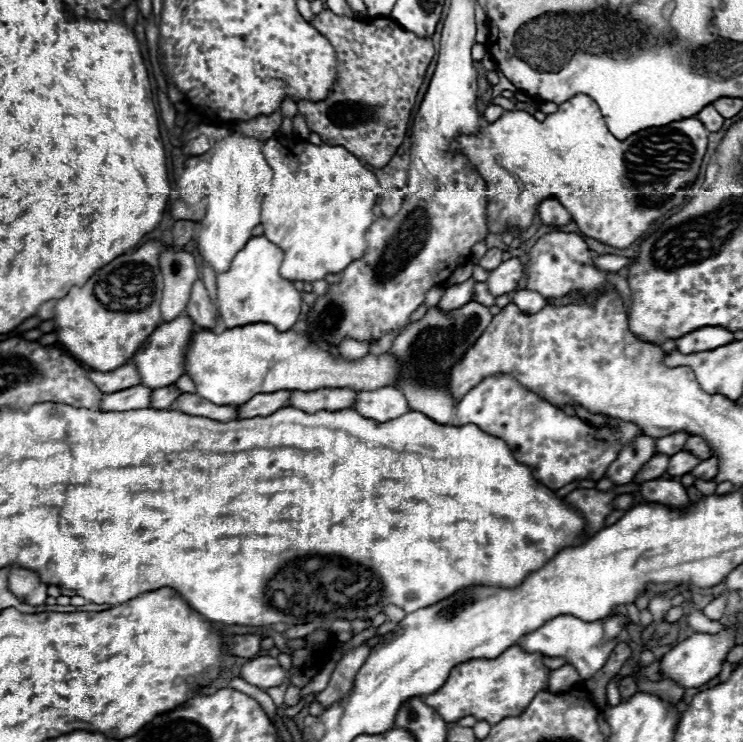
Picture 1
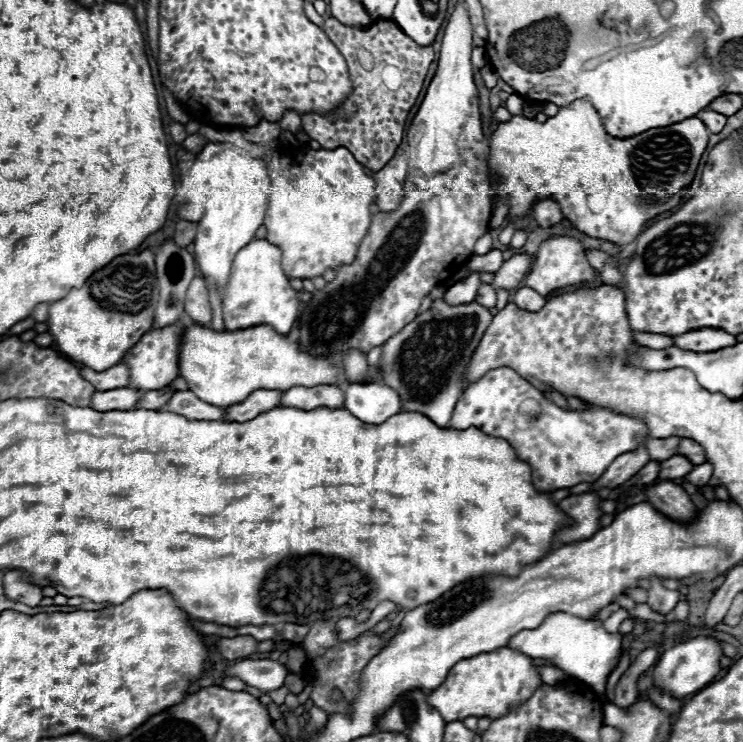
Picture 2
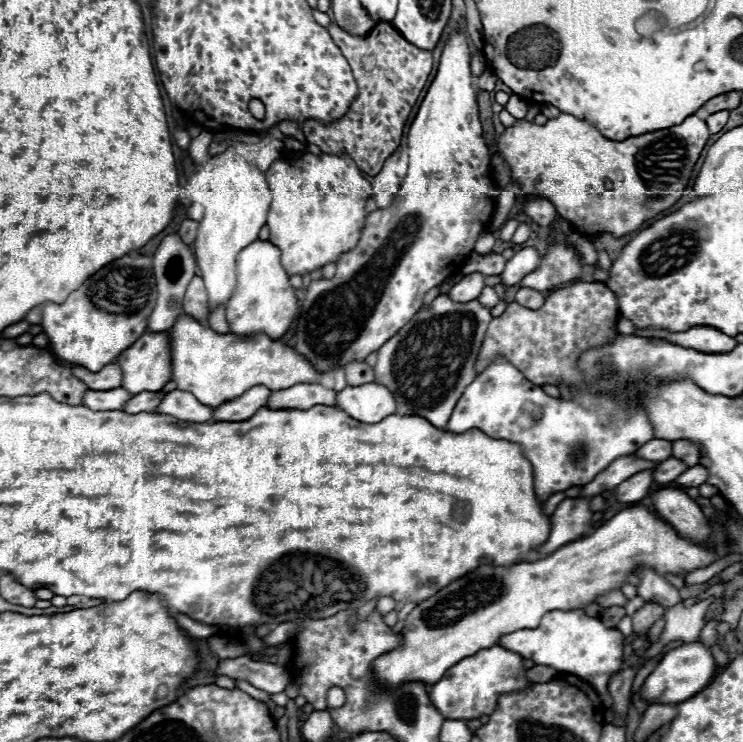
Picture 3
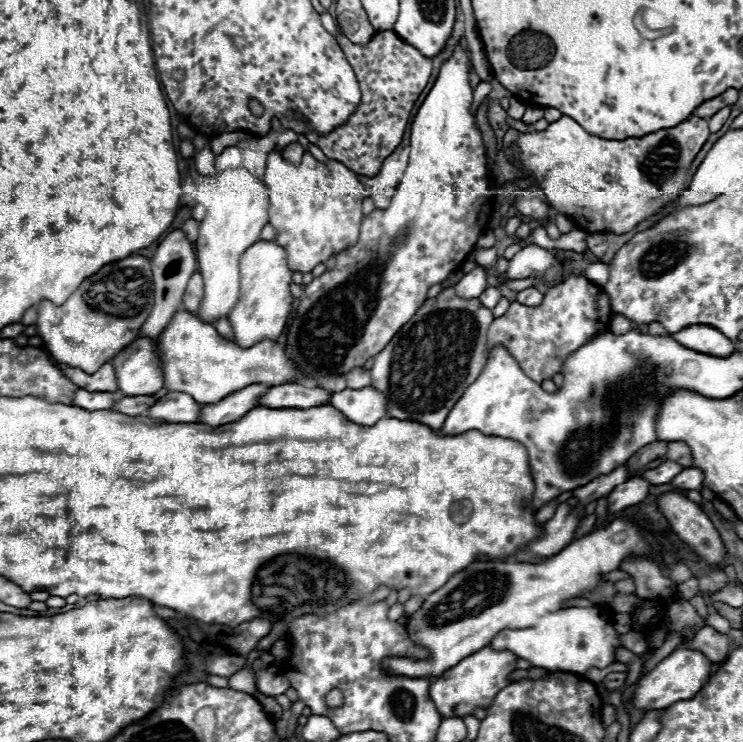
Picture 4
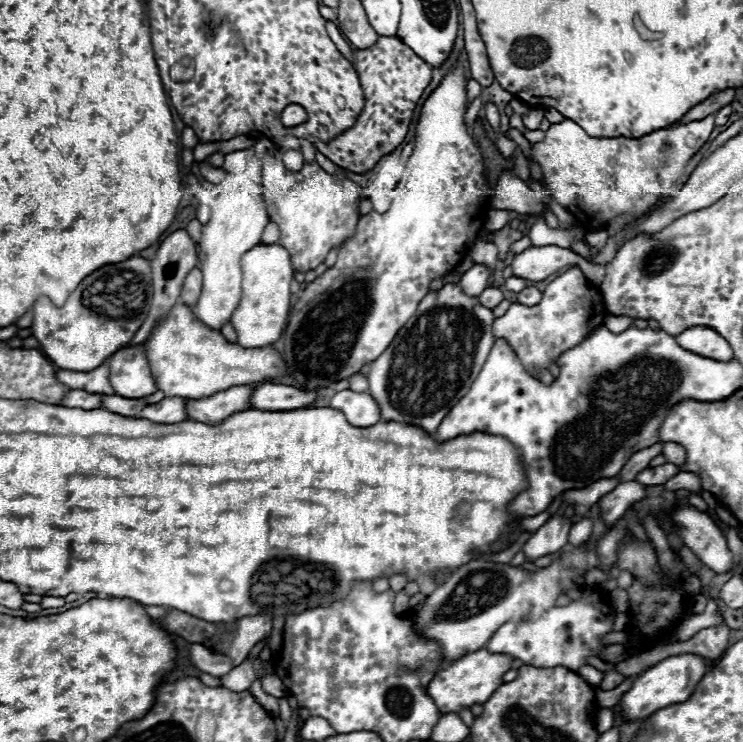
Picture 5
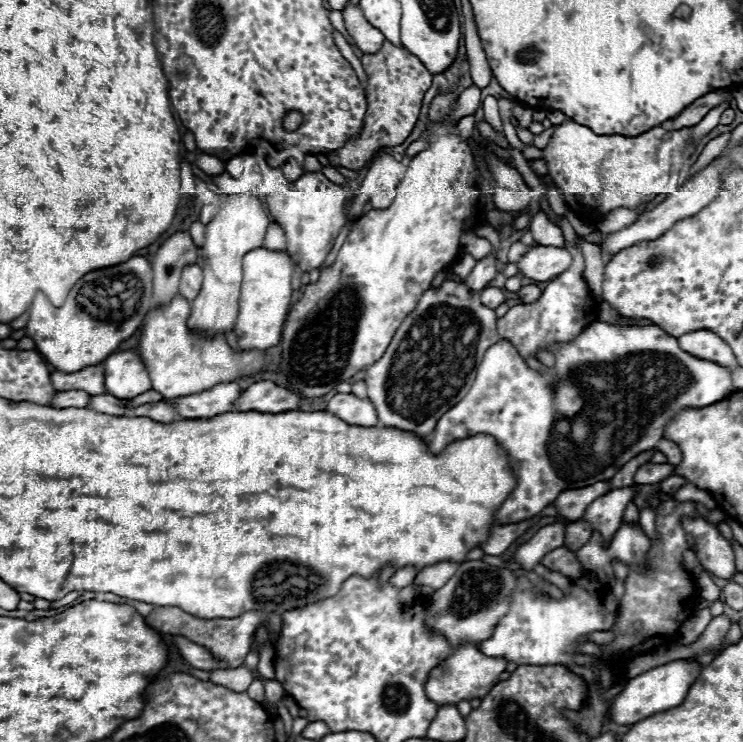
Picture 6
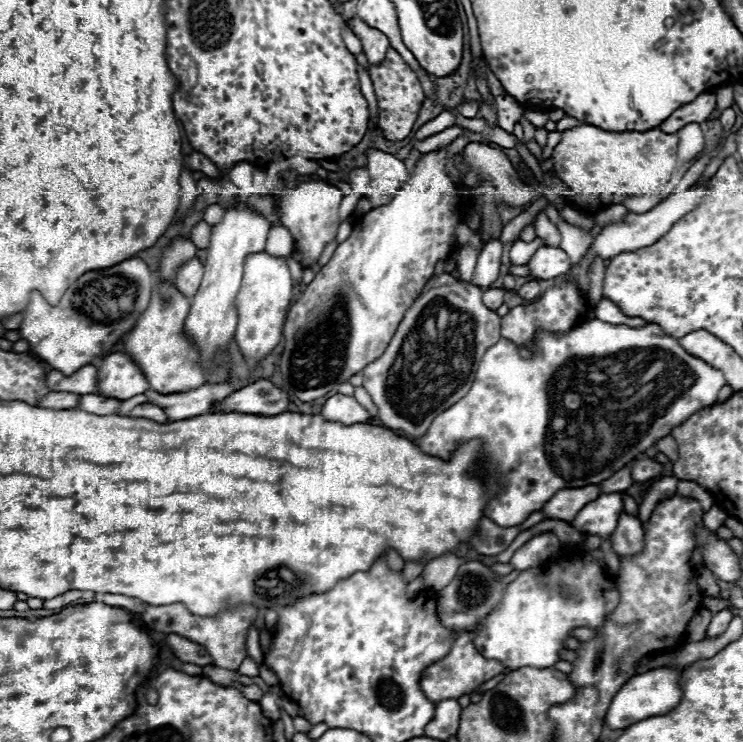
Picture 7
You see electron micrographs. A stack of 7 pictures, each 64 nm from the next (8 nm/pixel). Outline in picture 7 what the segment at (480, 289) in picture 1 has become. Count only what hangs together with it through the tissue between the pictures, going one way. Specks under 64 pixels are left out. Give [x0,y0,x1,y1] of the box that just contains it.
[482,288,504,310]

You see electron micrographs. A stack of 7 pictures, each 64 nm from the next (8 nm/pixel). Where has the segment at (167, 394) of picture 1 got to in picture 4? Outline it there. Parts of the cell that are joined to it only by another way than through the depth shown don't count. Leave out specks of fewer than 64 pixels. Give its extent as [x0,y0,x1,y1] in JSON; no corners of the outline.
[114,396,156,416]

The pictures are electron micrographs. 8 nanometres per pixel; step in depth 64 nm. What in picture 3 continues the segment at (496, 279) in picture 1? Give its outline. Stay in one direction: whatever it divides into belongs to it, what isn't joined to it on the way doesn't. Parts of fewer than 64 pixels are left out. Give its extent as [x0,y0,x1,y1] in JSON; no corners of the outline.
[500,246,544,286]

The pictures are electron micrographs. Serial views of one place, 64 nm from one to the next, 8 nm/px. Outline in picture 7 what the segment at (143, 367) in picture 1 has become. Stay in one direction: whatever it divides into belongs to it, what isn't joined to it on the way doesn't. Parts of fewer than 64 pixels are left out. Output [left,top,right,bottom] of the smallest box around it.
[98,354,150,400]

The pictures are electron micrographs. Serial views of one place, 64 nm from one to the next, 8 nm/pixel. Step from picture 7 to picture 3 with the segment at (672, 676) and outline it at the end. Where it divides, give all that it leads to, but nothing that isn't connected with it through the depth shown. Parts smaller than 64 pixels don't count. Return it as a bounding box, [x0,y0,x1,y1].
[640,642,716,704]

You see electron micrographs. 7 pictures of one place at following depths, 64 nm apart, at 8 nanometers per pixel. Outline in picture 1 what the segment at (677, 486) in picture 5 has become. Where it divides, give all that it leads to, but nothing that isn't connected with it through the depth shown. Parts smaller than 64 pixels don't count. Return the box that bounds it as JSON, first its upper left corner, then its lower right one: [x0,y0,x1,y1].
[690,458,718,480]

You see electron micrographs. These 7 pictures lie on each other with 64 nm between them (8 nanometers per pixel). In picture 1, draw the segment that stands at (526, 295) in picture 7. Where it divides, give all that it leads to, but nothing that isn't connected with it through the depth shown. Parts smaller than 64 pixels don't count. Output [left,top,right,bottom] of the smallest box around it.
[514,288,548,314]

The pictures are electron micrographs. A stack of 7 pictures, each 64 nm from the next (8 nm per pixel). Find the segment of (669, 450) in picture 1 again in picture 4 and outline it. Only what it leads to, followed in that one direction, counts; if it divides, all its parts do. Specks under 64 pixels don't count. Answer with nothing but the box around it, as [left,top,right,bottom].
[626,442,666,476]

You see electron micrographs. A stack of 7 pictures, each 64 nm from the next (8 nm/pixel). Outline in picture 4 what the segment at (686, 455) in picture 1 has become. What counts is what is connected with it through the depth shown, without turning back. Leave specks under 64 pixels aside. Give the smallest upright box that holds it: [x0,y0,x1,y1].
[640,462,684,484]

